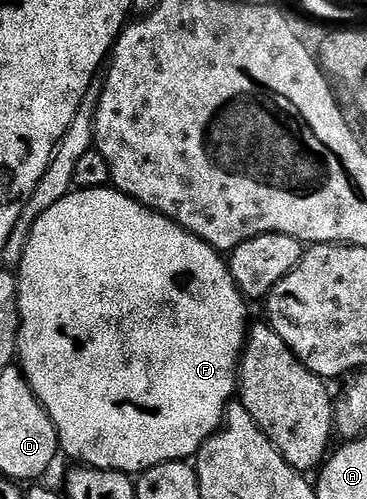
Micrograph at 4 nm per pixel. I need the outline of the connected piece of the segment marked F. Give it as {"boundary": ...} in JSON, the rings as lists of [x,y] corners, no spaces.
{"boundary":[[[113,186],[74,190],[64,199],[53,201],[43,208],[46,209],[35,218],[30,228],[30,237],[22,248],[22,261],[16,267],[16,364],[42,403],[42,409],[48,418],[52,418],[61,455],[71,456],[74,462],[88,468],[104,468],[107,472],[127,474],[141,474],[147,468],[154,468],[164,462],[189,461],[197,457],[203,442],[221,427],[226,405],[235,399],[236,373],[248,331],[248,301],[236,286],[223,253],[217,252],[208,242],[196,238],[176,222],[136,202]]]}

